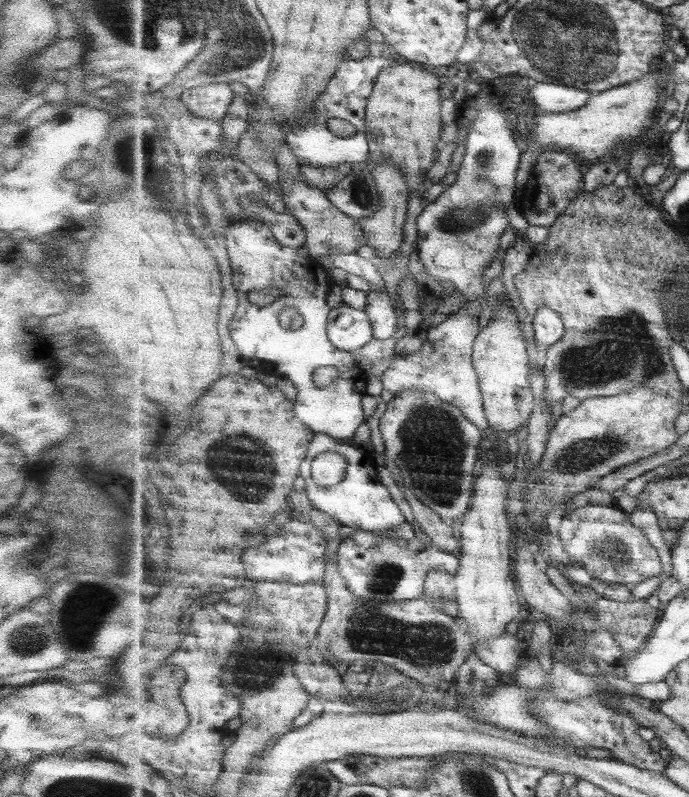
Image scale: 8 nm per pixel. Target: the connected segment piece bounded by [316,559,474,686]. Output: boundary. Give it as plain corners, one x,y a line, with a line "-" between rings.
337,559
326,564
326,579
323,586
328,594
328,609
320,626
317,647
326,662
342,662
349,666
352,662
372,660
384,662
399,670
421,685
446,685
456,678
459,669
473,654
469,627
443,610
437,610
429,599
403,602
367,604
357,598
346,585
338,569

